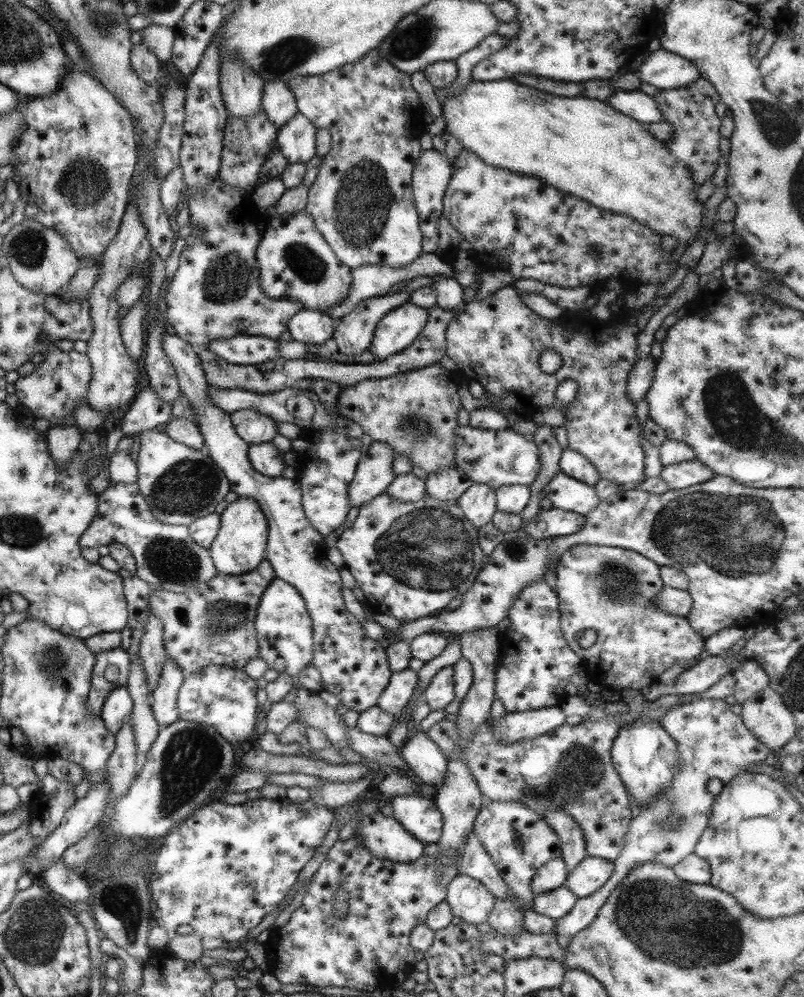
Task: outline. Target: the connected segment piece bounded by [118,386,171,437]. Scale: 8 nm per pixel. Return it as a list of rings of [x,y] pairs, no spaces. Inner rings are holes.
[[[150,386],[139,391],[130,405],[128,411],[119,421],[120,430],[124,436],[138,436],[155,426],[166,424],[171,417],[171,404],[158,399],[156,392]]]

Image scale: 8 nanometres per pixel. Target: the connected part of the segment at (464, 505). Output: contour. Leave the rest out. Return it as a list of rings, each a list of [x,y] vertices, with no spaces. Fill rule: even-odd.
[[[472,483],[456,499],[456,503],[471,526],[478,530],[492,522],[492,516],[496,511],[496,494],[492,488],[484,484]]]

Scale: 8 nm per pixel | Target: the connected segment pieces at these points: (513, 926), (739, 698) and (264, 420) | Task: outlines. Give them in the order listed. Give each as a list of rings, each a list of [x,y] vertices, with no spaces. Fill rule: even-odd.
[[[496,898],[484,923],[491,929],[495,929],[500,935],[516,935],[525,931],[521,917],[522,912],[515,901]]]
[[[752,660],[739,662],[731,672],[735,680],[733,698],[737,705],[743,705],[749,697],[757,695],[759,691],[767,688],[769,677],[763,673],[763,669]]]
[[[237,410],[229,416],[233,430],[248,445],[270,441],[275,436],[274,421],[252,410]]]

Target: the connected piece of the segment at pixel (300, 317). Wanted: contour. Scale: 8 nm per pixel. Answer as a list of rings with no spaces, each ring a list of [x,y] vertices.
[[[302,308],[287,321],[287,330],[295,342],[323,345],[332,339],[335,321],[324,312]]]

